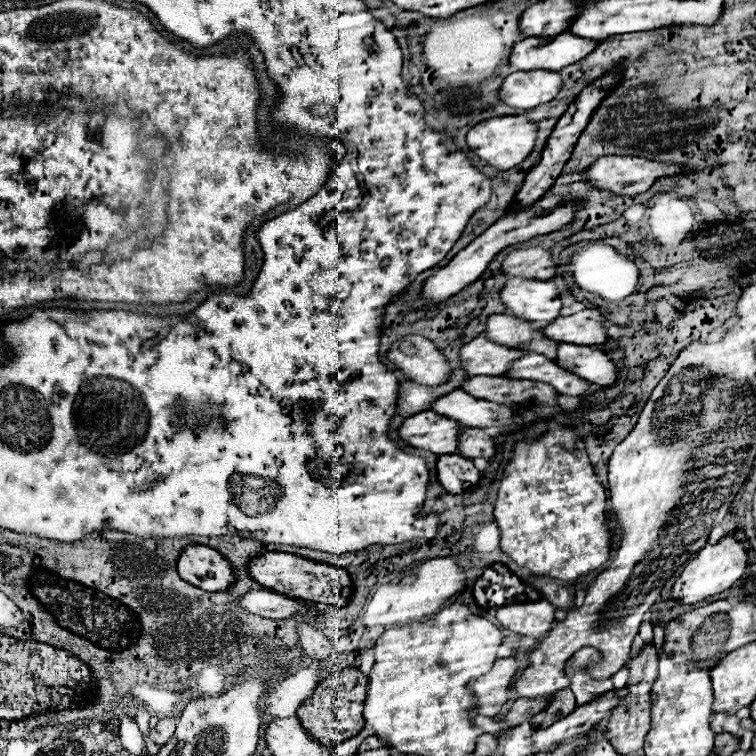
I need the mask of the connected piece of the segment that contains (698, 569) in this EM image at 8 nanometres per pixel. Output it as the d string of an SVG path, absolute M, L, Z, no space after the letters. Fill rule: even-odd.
M729 534L721 538L717 544L707 544L703 550L697 552L693 560L689 560L689 564L673 584L671 598L679 600L681 604L697 604L713 594L731 588L743 576L745 568L747 568L747 550L743 548L743 542L739 542L735 536Z

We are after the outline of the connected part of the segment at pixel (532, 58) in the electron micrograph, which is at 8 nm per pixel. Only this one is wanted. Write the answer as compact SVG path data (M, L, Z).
M569 32L553 38L531 36L519 40L511 48L509 66L511 70L549 70L557 72L581 58L585 58L597 46L595 40L581 40Z

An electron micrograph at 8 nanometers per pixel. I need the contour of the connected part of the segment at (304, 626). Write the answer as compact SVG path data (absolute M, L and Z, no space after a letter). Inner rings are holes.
M301 622L297 624L297 634L299 634L299 646L313 658L327 658L331 654L335 654L335 648L331 644L331 640L313 624Z

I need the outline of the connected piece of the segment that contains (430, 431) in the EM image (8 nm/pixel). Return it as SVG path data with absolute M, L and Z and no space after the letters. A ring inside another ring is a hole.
M431 410L405 418L399 428L399 438L413 448L439 456L457 452L457 424Z

